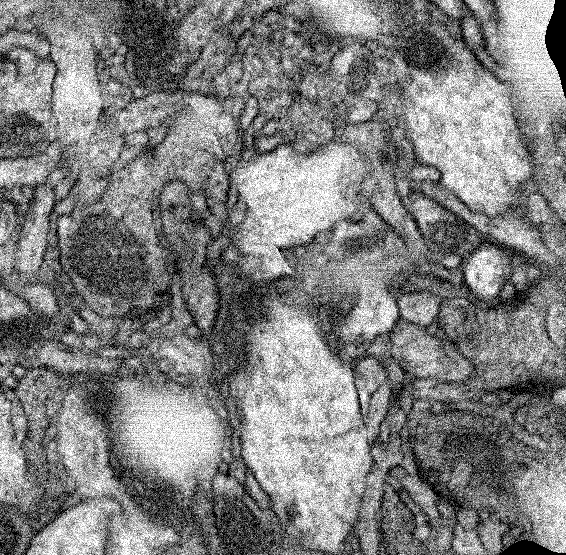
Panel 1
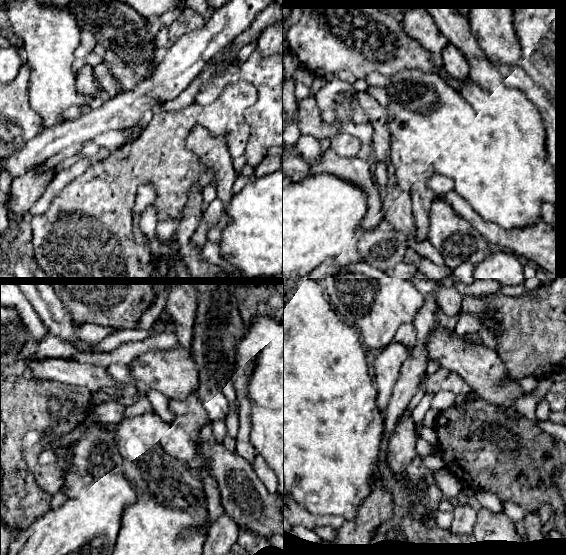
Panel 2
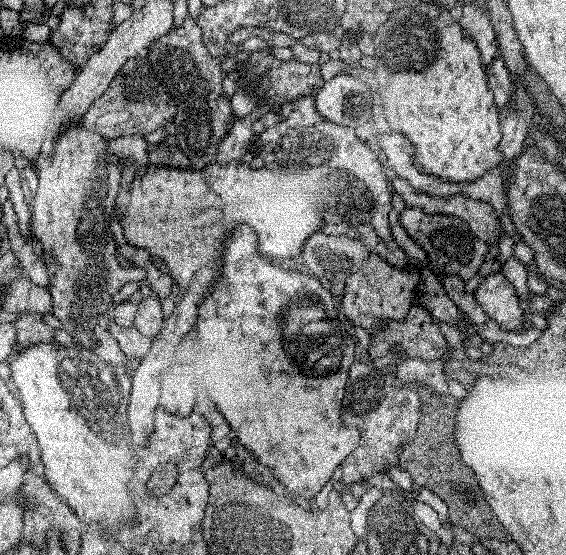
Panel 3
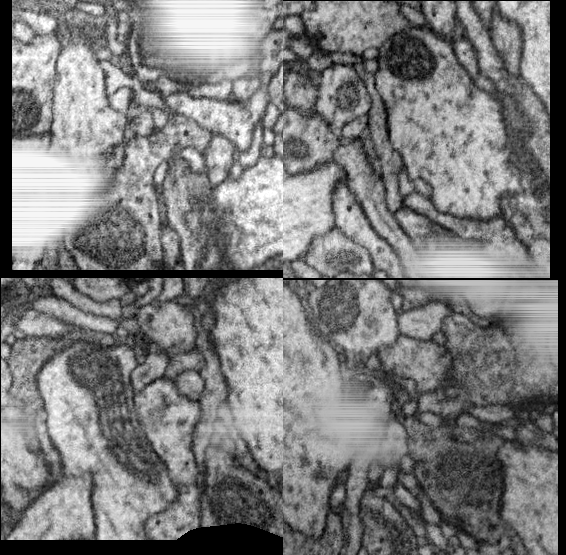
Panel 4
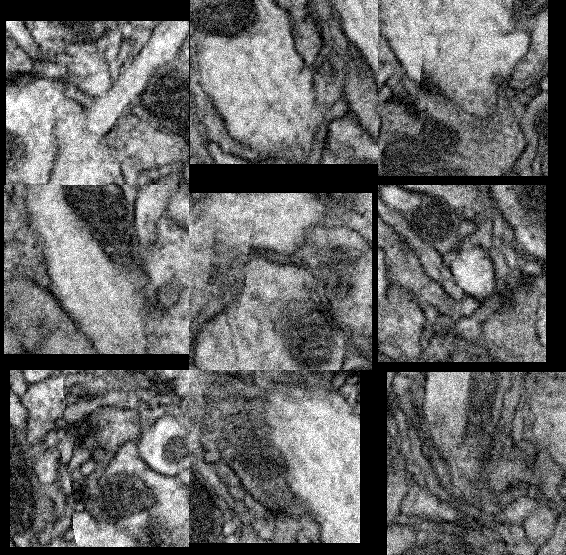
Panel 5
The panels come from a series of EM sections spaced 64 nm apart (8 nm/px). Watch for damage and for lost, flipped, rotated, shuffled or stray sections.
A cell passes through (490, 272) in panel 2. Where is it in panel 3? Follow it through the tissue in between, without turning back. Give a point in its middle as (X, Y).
(499, 299)

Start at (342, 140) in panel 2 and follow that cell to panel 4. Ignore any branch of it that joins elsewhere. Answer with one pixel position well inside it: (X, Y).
(354, 129)

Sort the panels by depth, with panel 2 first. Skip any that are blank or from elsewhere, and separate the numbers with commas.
2, 1, 4, 5, 3

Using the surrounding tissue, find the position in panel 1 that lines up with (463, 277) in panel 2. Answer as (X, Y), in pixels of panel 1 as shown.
(452, 268)

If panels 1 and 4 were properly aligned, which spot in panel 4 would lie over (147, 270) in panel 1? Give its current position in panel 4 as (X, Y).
(150, 248)

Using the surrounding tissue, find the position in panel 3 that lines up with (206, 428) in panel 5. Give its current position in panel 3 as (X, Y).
(414, 456)

